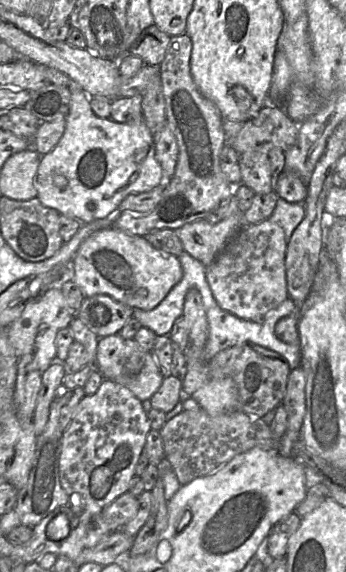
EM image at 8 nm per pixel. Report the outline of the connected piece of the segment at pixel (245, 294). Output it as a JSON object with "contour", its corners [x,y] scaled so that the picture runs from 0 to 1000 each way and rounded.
{"contour":[[[777,383],[711,392],[595,467],[595,486],[630,535],[705,559],[751,559],[832,521],[824,444],[829,418],[815,397]]]}

